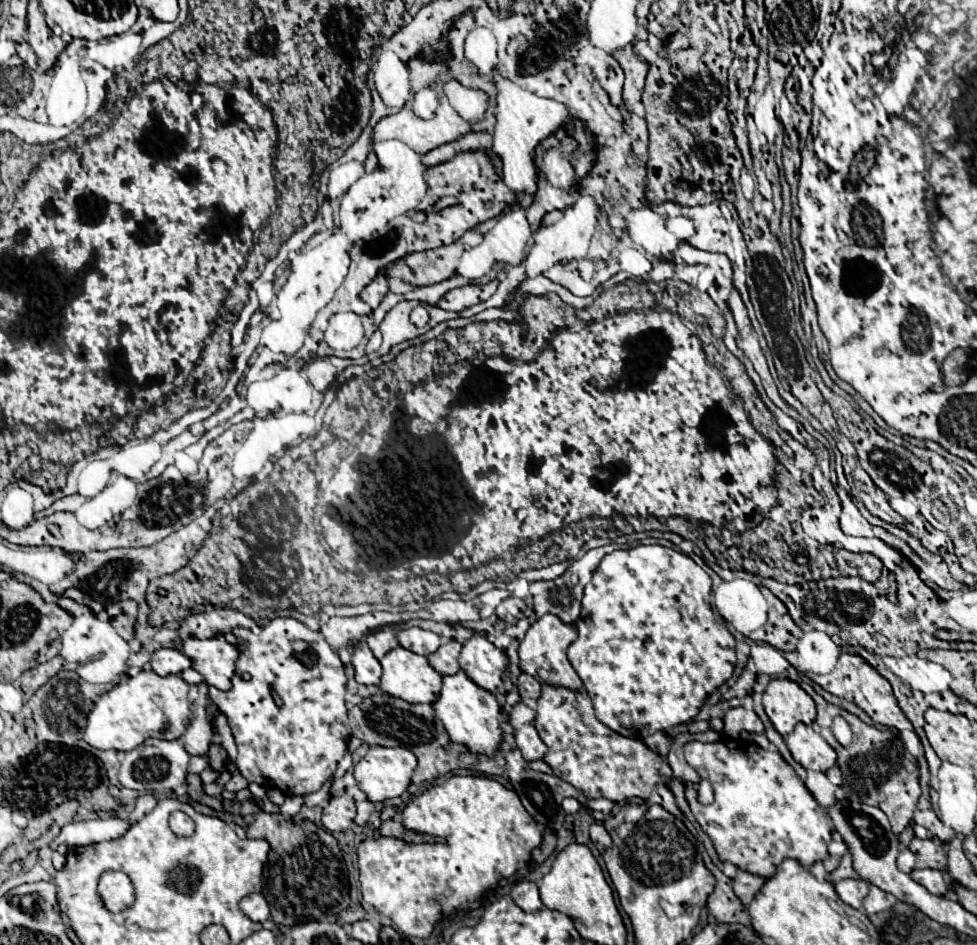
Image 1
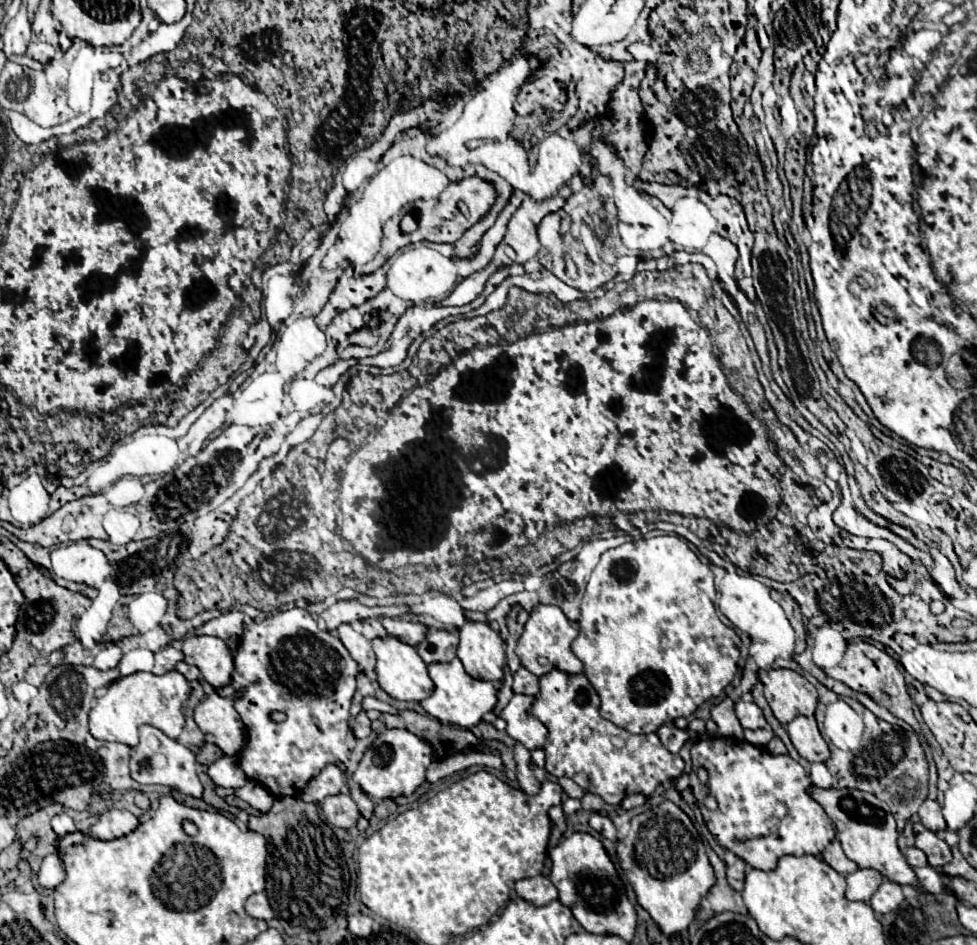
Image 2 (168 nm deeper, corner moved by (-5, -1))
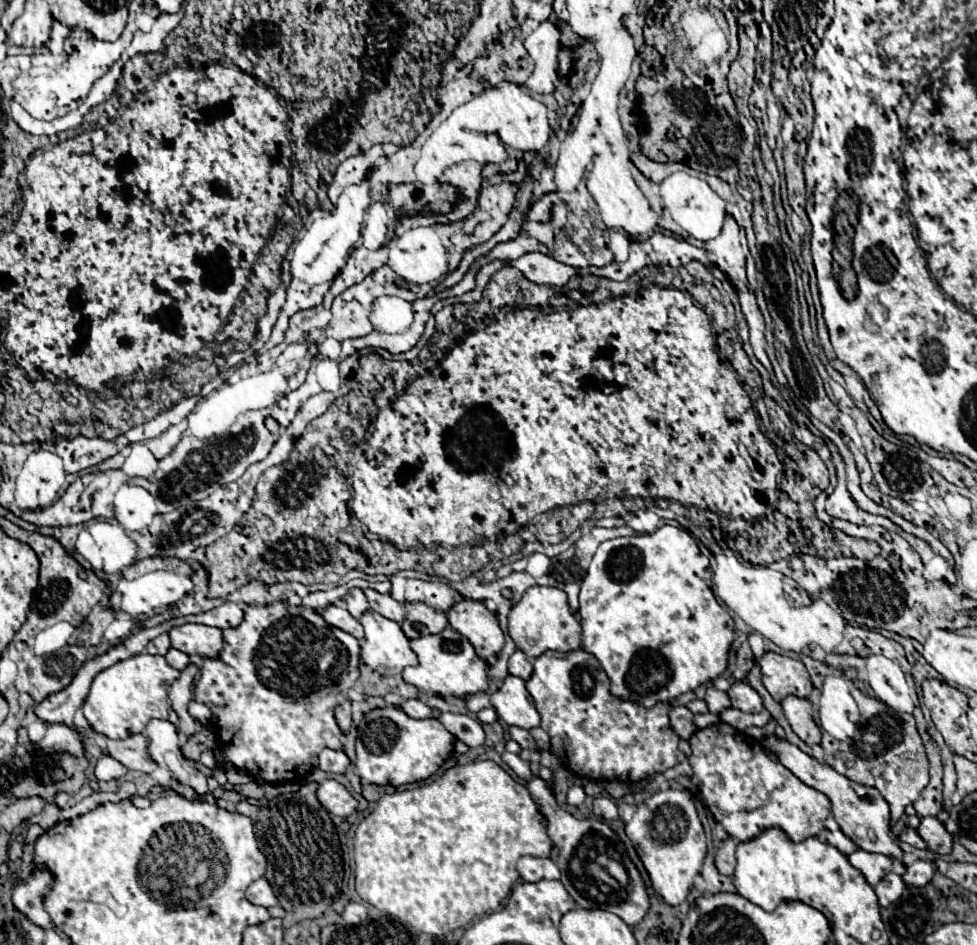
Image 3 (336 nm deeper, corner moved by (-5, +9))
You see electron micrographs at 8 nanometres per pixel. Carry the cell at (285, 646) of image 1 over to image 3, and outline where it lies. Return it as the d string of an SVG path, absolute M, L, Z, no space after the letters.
M273 603L273 605L247 605L245 609L245 617L241 621L241 625L237 627L229 627L223 629L223 649L217 657L205 657L203 659L203 669L201 669L201 677L195 685L195 701L207 705L213 713L213 729L217 731L217 745L221 749L221 753L225 755L225 759L237 767L239 771L249 773L253 779L261 779L265 783L281 783L281 781L299 781L301 777L305 777L309 771L313 771L317 767L317 755L321 753L321 749L331 747L331 749L341 749L343 747L343 733L335 721L335 707L339 703L343 703L347 699L347 691L353 687L353 683L359 679L359 641L337 629L331 627L317 611L297 605L283 605L283 603Z

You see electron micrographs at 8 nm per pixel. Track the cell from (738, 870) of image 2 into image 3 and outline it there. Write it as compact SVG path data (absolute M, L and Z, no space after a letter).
M727 837L721 843L721 847L717 849L715 867L721 875L727 875L727 877L733 875L733 871L735 871L735 847L737 847L737 841L733 837Z

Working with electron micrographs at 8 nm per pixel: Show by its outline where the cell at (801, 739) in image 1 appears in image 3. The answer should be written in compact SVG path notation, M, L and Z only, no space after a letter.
M789 695L781 701L781 705L791 729L799 739L803 739L807 745L821 743L821 729L813 719L813 705L809 699Z

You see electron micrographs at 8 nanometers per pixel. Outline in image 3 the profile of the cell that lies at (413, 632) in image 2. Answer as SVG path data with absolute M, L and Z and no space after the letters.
M365 589L363 593L365 593L365 597L369 601L369 607L373 611L377 611L383 617L387 617L391 621L397 621L397 623L401 623L405 619L405 607L399 601L395 601L391 595L381 595L375 589Z

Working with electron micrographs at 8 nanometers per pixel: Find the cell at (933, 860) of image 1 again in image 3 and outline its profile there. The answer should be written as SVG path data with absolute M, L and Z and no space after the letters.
M923 817L921 825L917 827L917 833L933 853L939 853L939 855L951 853L953 835L945 829L945 825L937 817Z

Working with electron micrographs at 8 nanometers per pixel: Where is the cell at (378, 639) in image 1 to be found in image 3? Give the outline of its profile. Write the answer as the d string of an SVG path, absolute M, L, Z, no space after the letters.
M349 589L349 593L343 597L343 601L345 601L347 611L349 611L355 619L359 619L359 617L369 609L369 603L365 601L365 595L363 595L361 589Z

